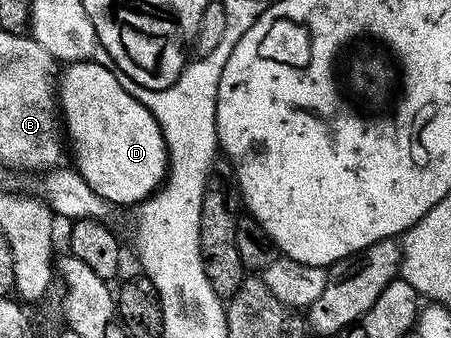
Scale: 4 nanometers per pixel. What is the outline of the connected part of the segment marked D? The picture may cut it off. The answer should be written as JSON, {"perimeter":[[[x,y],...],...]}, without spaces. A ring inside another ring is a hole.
{"perimeter":[[[98,60],[71,62],[56,82],[60,117],[68,146],[74,149],[73,169],[107,204],[130,206],[149,198],[166,176],[166,141],[148,108],[126,91],[123,79],[109,65]]]}

